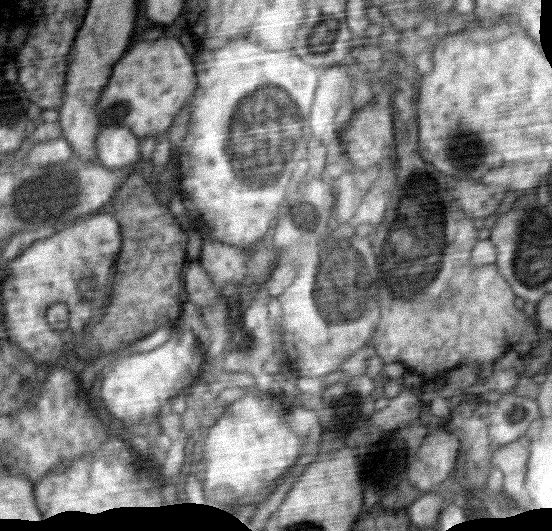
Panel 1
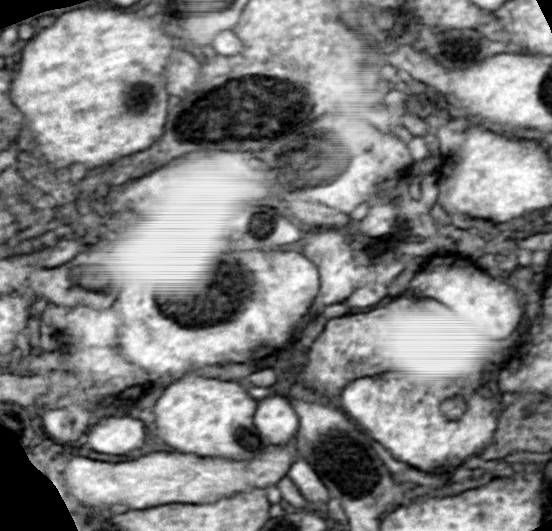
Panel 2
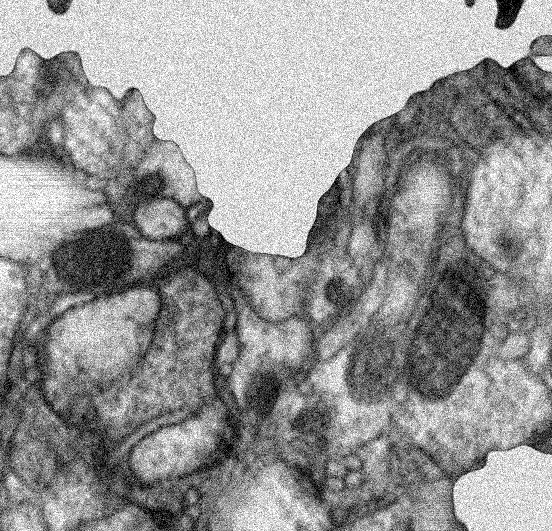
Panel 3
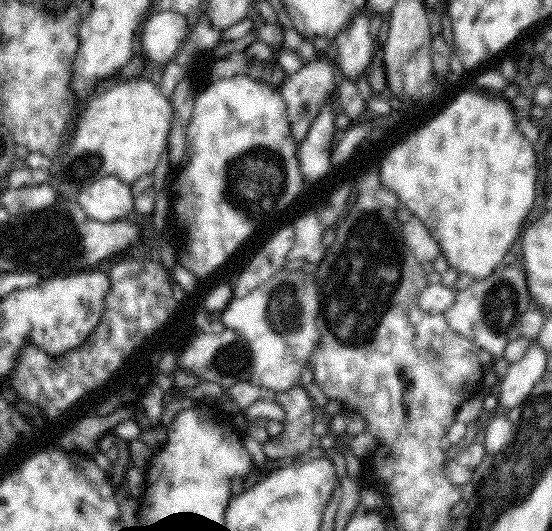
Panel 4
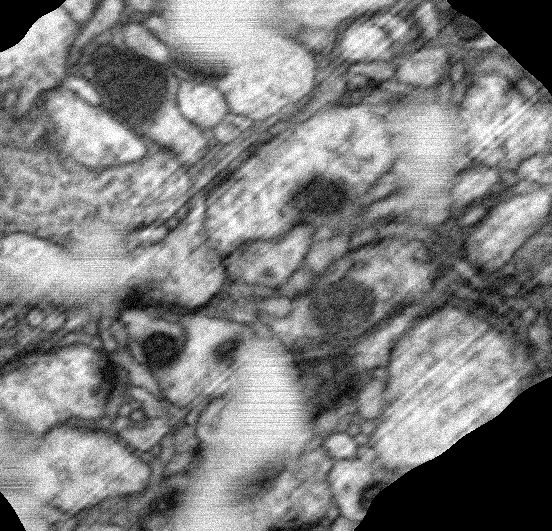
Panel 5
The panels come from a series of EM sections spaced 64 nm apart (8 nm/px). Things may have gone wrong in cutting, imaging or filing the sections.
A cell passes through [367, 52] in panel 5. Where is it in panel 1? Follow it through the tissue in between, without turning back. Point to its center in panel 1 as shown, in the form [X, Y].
[164, 0]

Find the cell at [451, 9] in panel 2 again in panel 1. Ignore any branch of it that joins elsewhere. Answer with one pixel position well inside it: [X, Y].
[436, 457]

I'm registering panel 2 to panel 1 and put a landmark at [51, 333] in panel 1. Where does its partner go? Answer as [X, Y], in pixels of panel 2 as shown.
[472, 407]

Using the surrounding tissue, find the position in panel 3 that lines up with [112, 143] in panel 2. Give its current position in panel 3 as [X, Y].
[480, 197]

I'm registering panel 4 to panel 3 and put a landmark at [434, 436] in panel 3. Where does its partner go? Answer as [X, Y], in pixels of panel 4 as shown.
[358, 386]

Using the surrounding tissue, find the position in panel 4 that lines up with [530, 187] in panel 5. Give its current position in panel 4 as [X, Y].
[392, 15]

